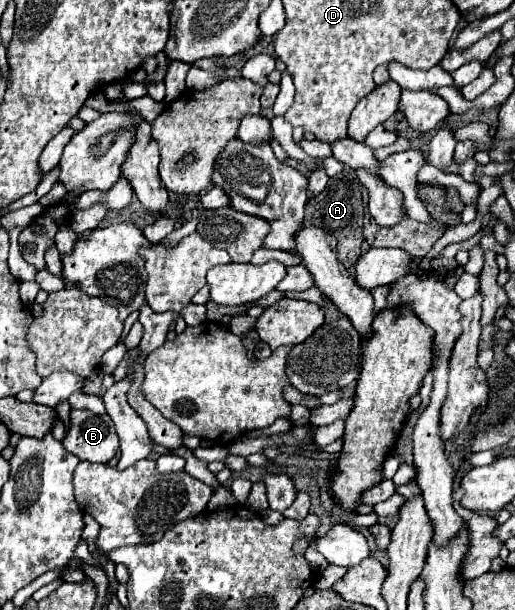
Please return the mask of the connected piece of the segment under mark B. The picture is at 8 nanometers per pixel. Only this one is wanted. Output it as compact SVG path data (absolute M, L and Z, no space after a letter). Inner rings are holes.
M70 410L70 428L62 440L64 448L88 462L110 462L118 450L118 434L108 414Z

